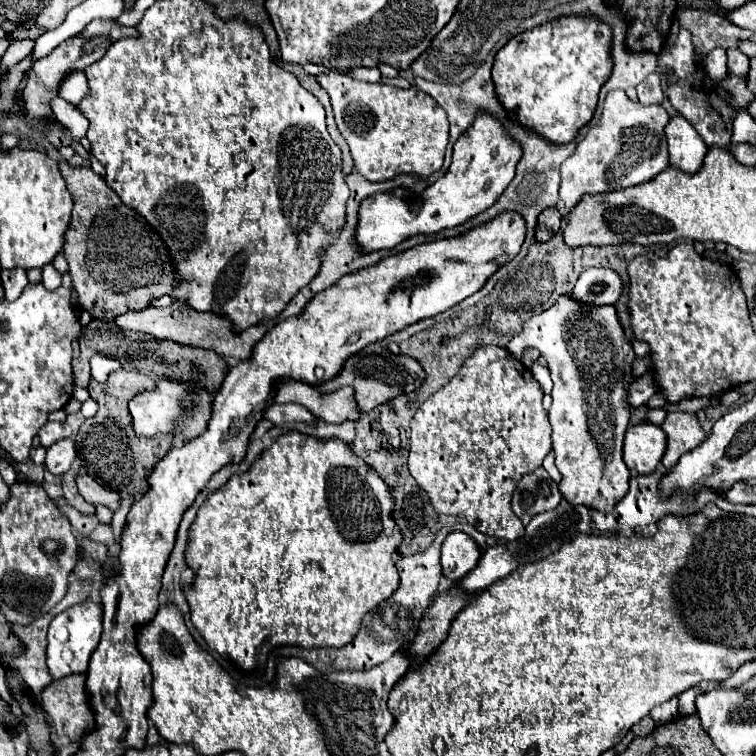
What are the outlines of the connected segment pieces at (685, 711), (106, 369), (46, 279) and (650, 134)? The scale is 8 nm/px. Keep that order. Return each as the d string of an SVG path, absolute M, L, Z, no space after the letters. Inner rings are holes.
M694 686L694 688L686 690L686 692L682 692L682 696L678 696L680 698L678 700L678 714L680 716L694 714L694 700L696 700L698 694L702 694L702 688L700 686Z
M94 356L90 360L90 364L92 364L92 378L98 380L98 382L106 382L108 380L108 374L114 372L114 368L120 366L118 360L104 358L104 356Z
M52 264L42 268L42 284L46 286L46 290L56 290L62 284L62 276L54 270Z
M612 90L606 94L604 110L596 126L592 126L582 142L578 142L572 156L562 162L562 184L560 198L570 212L584 194L604 194L624 190L642 182L652 180L656 174L666 170L668 146L664 126L670 120L668 112L658 106L642 106L632 102L624 90Z

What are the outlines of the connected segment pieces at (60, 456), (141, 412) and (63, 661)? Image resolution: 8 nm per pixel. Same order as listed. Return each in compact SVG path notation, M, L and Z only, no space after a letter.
M64 438L64 440L60 440L58 444L52 444L46 450L46 462L44 462L44 466L54 476L62 476L62 474L66 474L70 470L74 458L76 458L74 442L70 438Z
M158 380L158 388L152 392L138 394L130 400L130 414L134 418L134 432L140 436L154 436L156 432L174 432L184 440L194 438L206 430L210 418L212 394L202 384L182 384L172 380Z
M92 598L72 608L66 608L62 614L58 614L50 622L48 630L48 668L52 678L60 680L64 676L88 670L88 660L94 648L98 646L100 634L102 634L102 604L94 602Z

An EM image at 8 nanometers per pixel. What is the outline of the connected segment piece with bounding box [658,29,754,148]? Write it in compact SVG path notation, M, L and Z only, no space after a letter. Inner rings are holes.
M680 29L677 38L671 41L668 37L658 54L658 72L668 74L674 72L676 82L666 86L666 96L670 104L692 122L692 126L698 130L702 140L708 146L722 146L726 148L730 144L732 136L732 126L730 122L734 120L734 114L738 110L746 110L746 106L754 100L754 94L746 86L746 78L742 76L730 76L726 74L722 80L714 82L710 76L704 72L704 58L694 51L692 36L689 31ZM722 92L722 94L718 94Z

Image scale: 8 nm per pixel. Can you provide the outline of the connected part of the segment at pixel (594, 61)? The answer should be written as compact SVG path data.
M560 16L512 36L496 54L492 80L500 102L514 120L554 144L566 144L584 124L590 122L600 88L610 78L612 66L612 28L608 24L602 24L596 16Z

